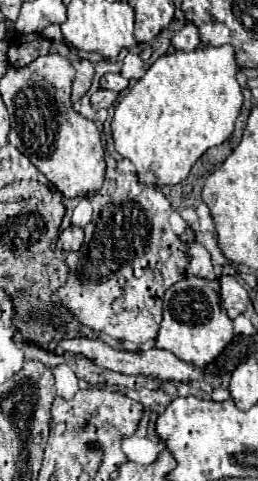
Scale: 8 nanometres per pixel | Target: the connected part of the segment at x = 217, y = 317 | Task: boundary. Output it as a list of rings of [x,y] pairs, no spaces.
[[[194,275],[174,283],[164,295],[164,319],[156,337],[156,347],[174,353],[178,359],[204,367],[214,361],[232,341],[232,321],[220,303],[220,279],[198,279]]]

